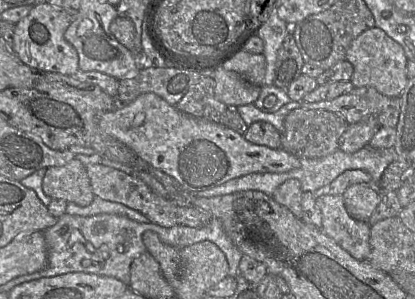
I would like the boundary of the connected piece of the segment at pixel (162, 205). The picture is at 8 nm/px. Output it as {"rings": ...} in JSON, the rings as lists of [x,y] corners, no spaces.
{"rings":[[[91,164],[86,168],[95,196],[134,209],[143,214],[149,222],[161,227],[171,228],[178,225],[178,206],[172,200],[155,194],[143,181],[103,164]]]}

